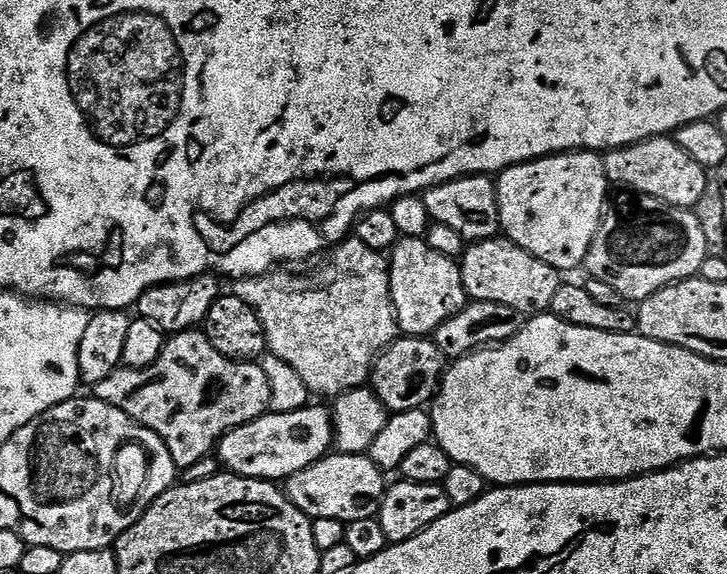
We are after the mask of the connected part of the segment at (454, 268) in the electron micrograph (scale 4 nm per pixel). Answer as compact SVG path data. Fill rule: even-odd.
M401 238L390 250L388 261L390 298L396 311L396 321L404 336L431 337L454 314L470 303L462 282L460 265L446 254L438 254L424 238Z

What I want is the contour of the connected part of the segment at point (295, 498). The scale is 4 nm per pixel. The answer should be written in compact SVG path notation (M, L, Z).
M337 451L306 466L306 470L288 477L282 487L290 502L294 502L302 514L313 520L334 518L346 525L358 522L358 518L379 517L386 476L368 455Z

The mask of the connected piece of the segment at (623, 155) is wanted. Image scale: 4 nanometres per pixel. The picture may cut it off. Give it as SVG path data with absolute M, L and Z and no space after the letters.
M671 135L651 136L629 148L614 148L603 153L603 157L609 185L621 184L621 189L650 194L650 198L658 198L670 206L695 209L710 183L709 169L698 166Z

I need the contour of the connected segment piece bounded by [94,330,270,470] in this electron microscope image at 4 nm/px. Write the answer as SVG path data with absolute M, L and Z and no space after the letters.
M193 330L167 337L162 354L158 362L154 362L154 366L117 368L114 374L110 374L110 378L102 378L102 382L94 385L94 396L95 399L122 410L122 414L126 414L146 430L158 434L166 450L170 450L170 458L174 458L177 469L183 470L211 457L217 451L220 439L230 430L257 420L269 411L270 382L266 382L266 374L259 363L226 358L218 354L218 350L214 350L203 331Z

